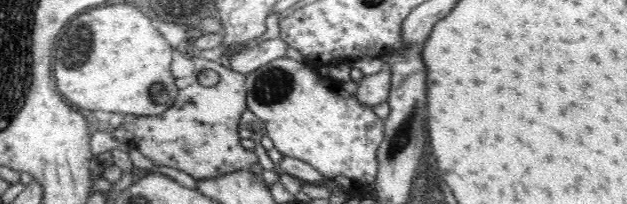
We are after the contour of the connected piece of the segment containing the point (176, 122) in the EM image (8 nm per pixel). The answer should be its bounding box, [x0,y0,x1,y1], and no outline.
[122,57,258,180]

